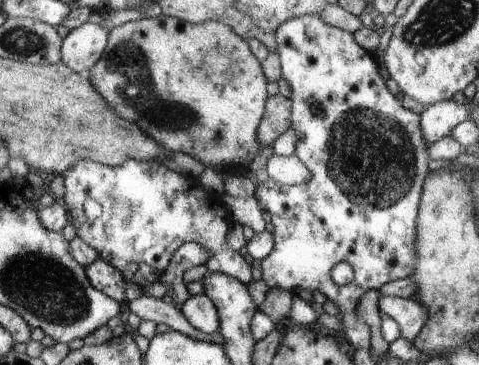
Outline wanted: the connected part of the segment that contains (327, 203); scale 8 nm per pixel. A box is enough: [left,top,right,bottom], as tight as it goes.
[254,16,430,349]

